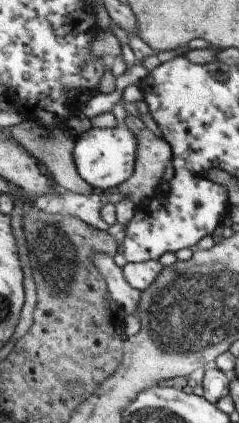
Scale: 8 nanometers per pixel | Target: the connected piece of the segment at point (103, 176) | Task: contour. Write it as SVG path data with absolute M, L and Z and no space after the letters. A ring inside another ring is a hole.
M123 125L115 129L90 129L77 136L77 143L73 150L79 175L88 181L95 192L119 188L125 180L134 174L138 145L137 135Z

